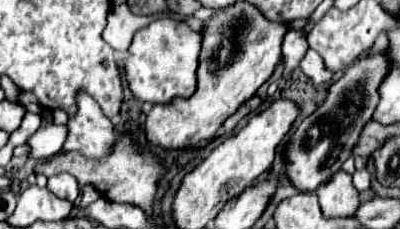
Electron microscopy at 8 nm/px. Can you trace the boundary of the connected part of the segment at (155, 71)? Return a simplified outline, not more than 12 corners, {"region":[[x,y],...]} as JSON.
{"region":[[165,16],[133,36],[135,98],[193,96],[203,36]]}

